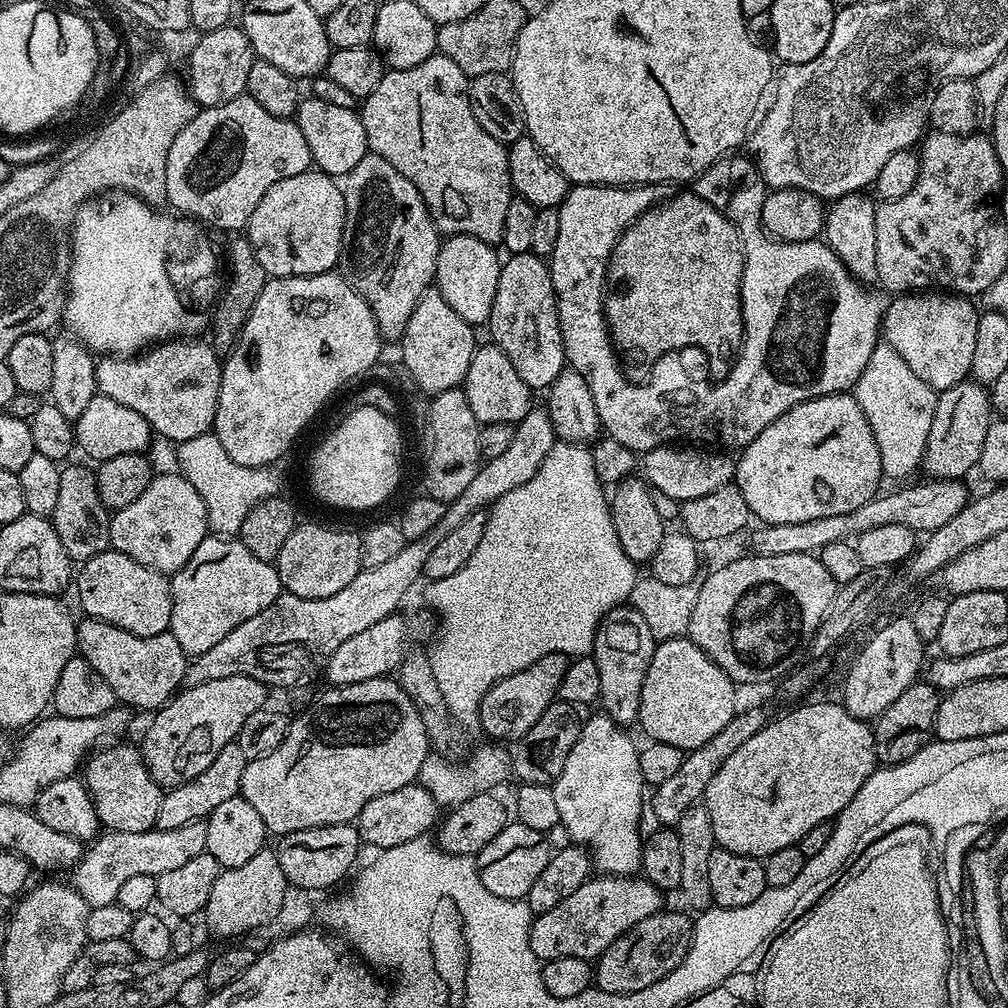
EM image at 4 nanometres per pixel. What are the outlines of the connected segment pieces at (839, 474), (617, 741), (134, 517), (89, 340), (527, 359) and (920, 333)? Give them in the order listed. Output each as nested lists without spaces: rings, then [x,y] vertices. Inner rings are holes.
[[[836,392],[832,396],[819,396],[813,400],[796,404],[790,410],[786,410],[786,414],[774,418],[774,422],[770,422],[770,426],[766,426],[766,430],[762,430],[762,434],[758,434],[758,438],[754,438],[754,442],[747,444],[739,453],[734,482],[742,490],[742,498],[746,498],[749,513],[755,519],[757,516],[757,521],[766,524],[789,524],[790,522],[810,522],[814,518],[830,518],[830,514],[846,514],[850,510],[858,510],[858,506],[870,502],[873,496],[881,491],[880,480],[884,479],[878,443],[875,441],[874,432],[866,420],[866,415],[862,412],[862,407],[856,401],[855,395]]]
[[[606,715],[585,719],[562,774],[551,785],[560,824],[569,831],[571,843],[590,853],[597,873],[610,876],[640,872],[640,811],[646,808],[646,785],[638,770],[638,744],[624,732]]]
[[[179,474],[153,475],[150,486],[146,486],[135,502],[115,509],[110,516],[111,551],[126,554],[126,558],[134,558],[134,562],[165,574],[182,570],[209,534],[206,506],[198,490]]]
[[[113,190],[107,194],[101,194],[86,203],[81,204],[76,210],[76,215],[70,225],[70,239],[72,242],[72,265],[68,267],[68,278],[66,281],[67,296],[64,301],[64,311],[62,313],[63,323],[68,323],[67,331],[75,336],[80,343],[85,344],[88,349],[96,354],[107,354],[110,356],[130,356],[139,354],[163,341],[173,338],[183,337],[185,334],[196,334],[200,327],[205,327],[206,320],[203,315],[196,312],[188,312],[177,303],[173,297],[173,290],[170,281],[163,272],[159,257],[159,235],[158,218],[153,205],[147,204],[140,197],[132,195],[130,192]]]
[[[517,252],[509,255],[500,265],[498,294],[494,294],[494,306],[486,325],[491,343],[510,358],[518,378],[533,390],[547,390],[566,367],[562,330],[558,322],[556,295],[552,285],[552,273],[545,261],[533,252]]]
[[[925,290],[919,294],[900,294],[884,310],[883,339],[902,356],[922,382],[943,390],[961,384],[971,373],[974,338],[978,334],[978,308],[969,297]]]

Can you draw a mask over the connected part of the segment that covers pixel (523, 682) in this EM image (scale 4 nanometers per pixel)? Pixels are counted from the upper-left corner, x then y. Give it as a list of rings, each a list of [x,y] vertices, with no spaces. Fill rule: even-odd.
[[[551,652],[534,666],[526,666],[526,670],[518,670],[518,674],[510,674],[510,678],[502,678],[482,698],[478,713],[478,724],[484,727],[485,737],[496,742],[515,742],[542,718],[546,706],[557,699],[558,689],[562,678],[566,674],[570,660],[562,652]],[[493,736],[493,737],[492,737]]]

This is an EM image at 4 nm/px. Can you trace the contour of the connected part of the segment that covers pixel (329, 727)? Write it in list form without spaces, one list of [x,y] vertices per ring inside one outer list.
[[[379,676],[327,690],[329,692],[317,698],[313,708],[306,709],[301,716],[291,717],[286,738],[282,738],[278,750],[249,760],[246,770],[242,770],[240,795],[254,806],[273,837],[318,826],[353,823],[370,798],[379,798],[381,794],[390,794],[390,790],[402,790],[402,786],[417,783],[422,766],[430,759],[422,714],[418,706],[414,706],[410,694],[402,690],[399,679]]]

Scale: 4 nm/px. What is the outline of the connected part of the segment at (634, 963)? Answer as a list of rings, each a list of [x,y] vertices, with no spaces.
[[[661,910],[643,919],[612,943],[594,964],[594,984],[604,993],[634,993],[661,981],[682,962],[692,941],[693,921],[680,912]]]

